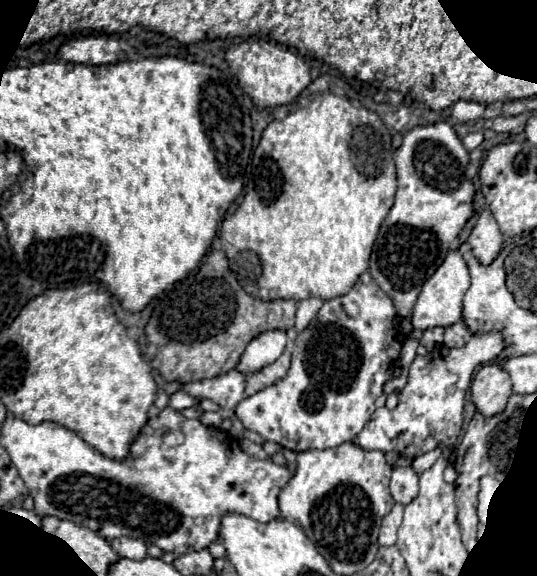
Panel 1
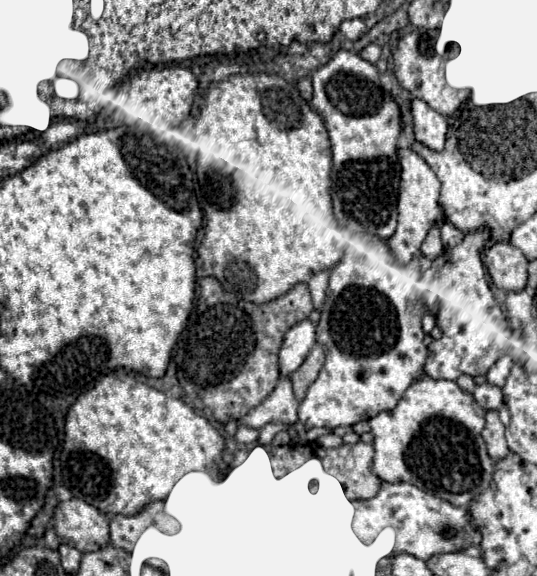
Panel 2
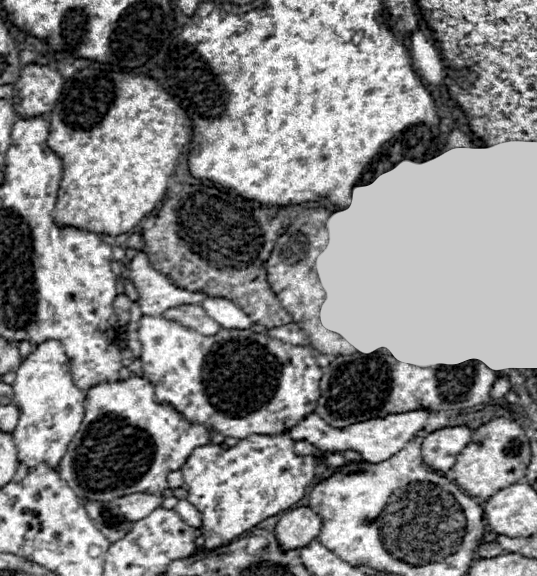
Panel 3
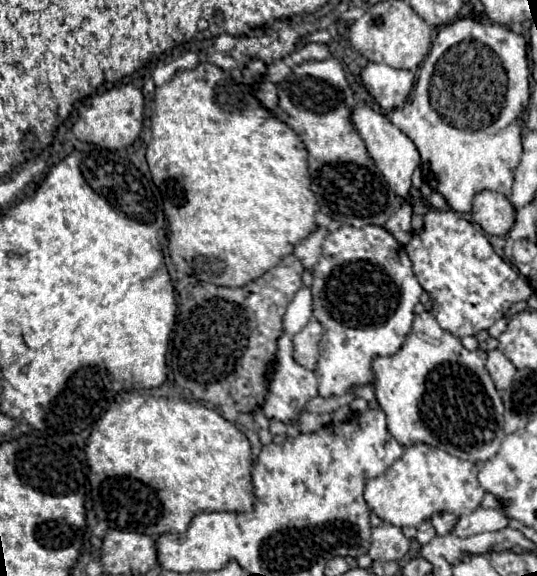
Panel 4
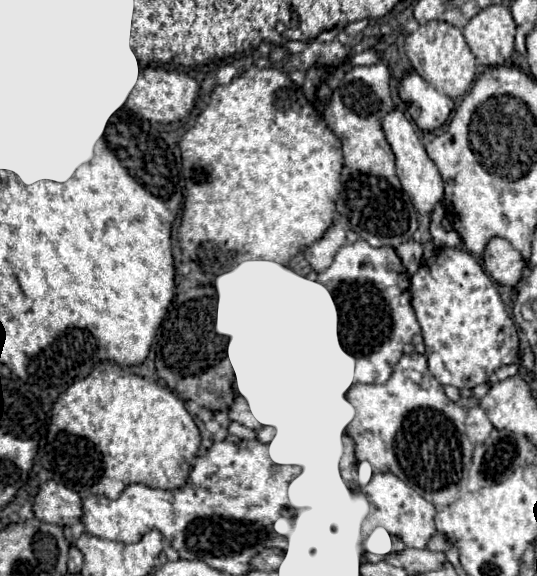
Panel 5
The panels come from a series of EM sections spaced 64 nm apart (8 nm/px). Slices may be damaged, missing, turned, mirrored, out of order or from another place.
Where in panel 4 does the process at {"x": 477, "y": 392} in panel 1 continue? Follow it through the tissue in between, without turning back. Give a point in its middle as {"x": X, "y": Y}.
{"x": 494, "y": 214}

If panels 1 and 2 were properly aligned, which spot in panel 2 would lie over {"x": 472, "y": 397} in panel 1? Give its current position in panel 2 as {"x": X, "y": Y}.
{"x": 496, "y": 284}

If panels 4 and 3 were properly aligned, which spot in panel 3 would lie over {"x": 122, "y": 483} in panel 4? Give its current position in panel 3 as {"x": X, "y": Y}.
{"x": 109, "y": 98}

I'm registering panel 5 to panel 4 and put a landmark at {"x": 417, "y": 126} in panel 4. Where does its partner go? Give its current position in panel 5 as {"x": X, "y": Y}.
{"x": 448, "y": 159}

